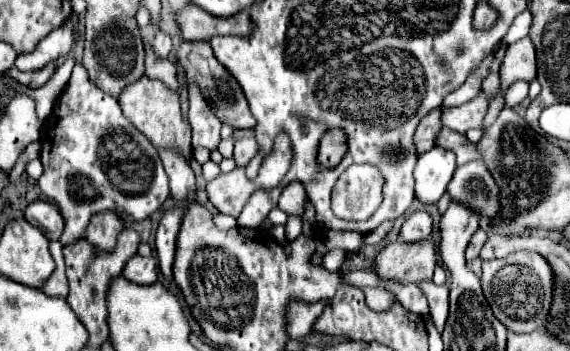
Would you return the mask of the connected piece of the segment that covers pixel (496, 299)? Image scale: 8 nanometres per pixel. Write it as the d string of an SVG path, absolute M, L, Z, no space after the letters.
M536 251L510 253L504 259L484 261L482 265L482 289L494 317L514 333L532 333L544 327L548 309L552 305L552 267Z

